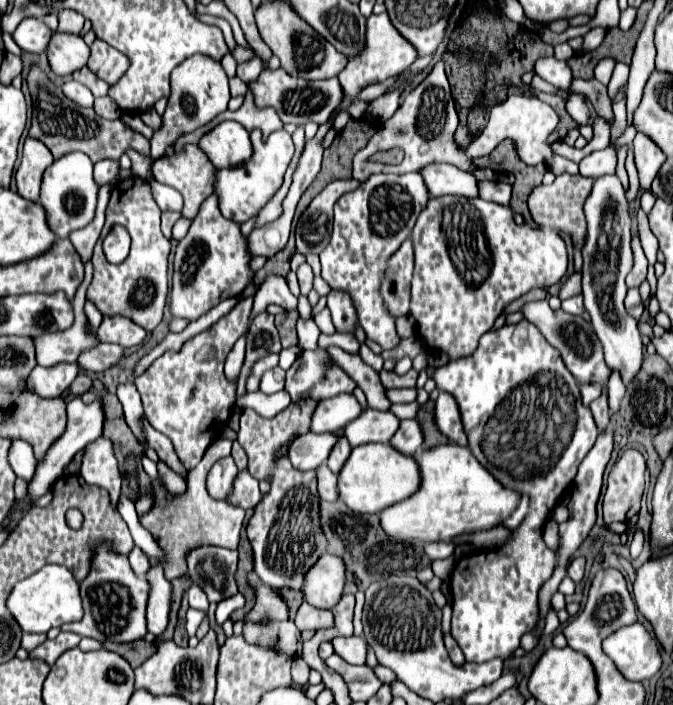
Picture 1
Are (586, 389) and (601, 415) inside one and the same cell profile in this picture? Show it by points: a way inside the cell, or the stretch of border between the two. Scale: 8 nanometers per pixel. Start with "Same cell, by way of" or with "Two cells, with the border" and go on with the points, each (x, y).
Two cells, with the border (589, 407), (595, 400), (598, 400), (598, 397), (602, 396), (602, 389)

